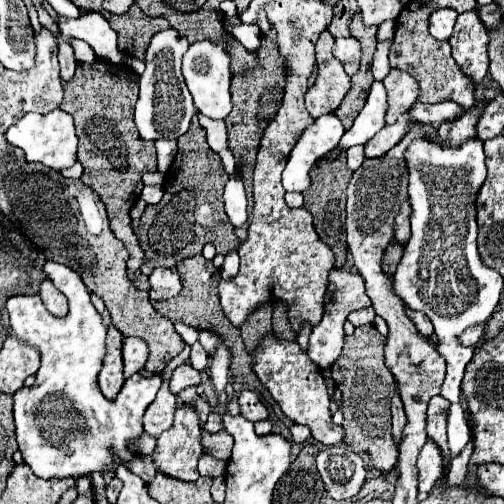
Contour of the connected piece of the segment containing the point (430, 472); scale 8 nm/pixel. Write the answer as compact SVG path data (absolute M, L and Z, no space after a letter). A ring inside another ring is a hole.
M427 440L427 444L423 446L417 460L417 468L419 468L419 492L421 496L427 496L445 474L443 454L433 440Z

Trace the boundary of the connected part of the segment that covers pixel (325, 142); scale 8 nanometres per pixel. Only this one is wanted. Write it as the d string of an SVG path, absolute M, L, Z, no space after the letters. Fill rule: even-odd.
M325 114L307 126L295 144L295 192L305 192L311 186L311 166L339 144L343 132L345 128L335 114Z

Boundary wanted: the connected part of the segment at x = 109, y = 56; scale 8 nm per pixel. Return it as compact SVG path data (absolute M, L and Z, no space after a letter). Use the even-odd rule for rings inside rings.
M85 12L81 14L81 18L75 18L75 20L59 18L59 28L65 40L69 38L85 40L101 60L121 64L123 54L121 54L121 48L117 46L117 34L109 26L103 14Z

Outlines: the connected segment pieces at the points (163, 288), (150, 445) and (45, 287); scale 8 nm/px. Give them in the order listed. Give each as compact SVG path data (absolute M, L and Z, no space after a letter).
M155 268L149 276L149 284L151 284L149 290L151 300L169 300L175 298L179 290L183 290L179 274L169 268Z
M143 434L141 440L131 446L131 450L137 452L137 454L153 454L153 450L155 450L155 438L149 436L149 434Z
M45 280L41 284L41 292L39 292L45 308L57 316L57 318L63 318L67 314L67 298L51 284L51 280Z

